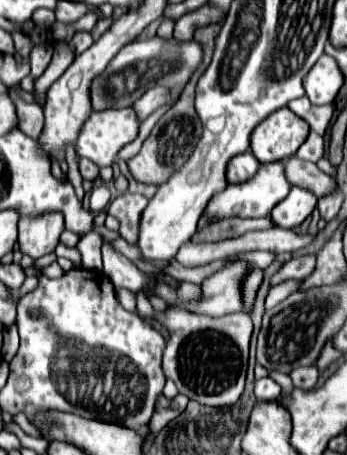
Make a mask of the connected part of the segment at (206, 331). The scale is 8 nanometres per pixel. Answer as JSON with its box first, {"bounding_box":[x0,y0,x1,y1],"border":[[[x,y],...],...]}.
{"bounding_box":[136,294,252,406],"border":[[[138,294],[136,310],[144,318],[160,322],[168,330],[168,340],[162,356],[162,370],[168,380],[178,386],[178,392],[206,406],[234,406],[244,392],[248,368],[248,344],[252,334],[250,316],[244,312],[226,314],[220,318],[188,312],[186,308],[156,310],[146,296]]]}

